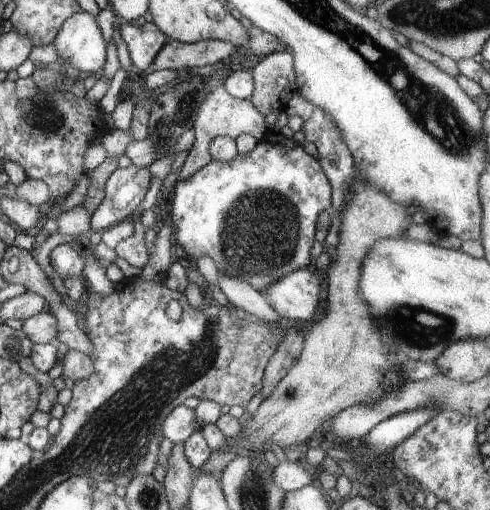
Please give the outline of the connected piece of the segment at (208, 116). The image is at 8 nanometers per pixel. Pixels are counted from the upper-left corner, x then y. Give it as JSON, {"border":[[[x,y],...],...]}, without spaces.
{"border":[[[223,85],[213,88],[211,92],[207,92],[202,106],[199,107],[198,117],[195,124],[193,124],[196,131],[194,148],[191,148],[185,164],[180,168],[178,180],[192,178],[194,173],[206,166],[209,159],[211,159],[208,146],[216,137],[223,135],[236,140],[238,137],[242,137],[243,134],[249,134],[259,140],[265,134],[263,126],[265,126],[265,116],[249,99],[235,100]]]}

